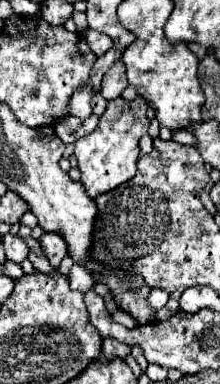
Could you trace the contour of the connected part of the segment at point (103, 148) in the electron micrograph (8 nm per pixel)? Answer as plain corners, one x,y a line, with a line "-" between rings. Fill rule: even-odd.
141,95
137,99
127,101
123,97
117,97
107,103
105,113
99,117
99,125
93,133
81,137
75,141
75,157
79,161
81,171
81,183
87,189
89,197
97,197
101,193
107,193
121,183
135,177
135,165
139,159
139,139
147,133
149,119
145,117
147,103

